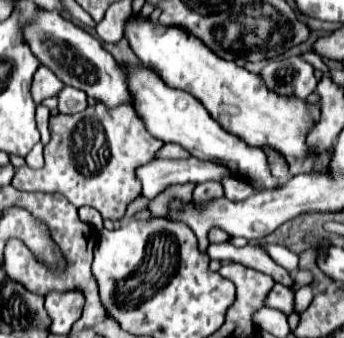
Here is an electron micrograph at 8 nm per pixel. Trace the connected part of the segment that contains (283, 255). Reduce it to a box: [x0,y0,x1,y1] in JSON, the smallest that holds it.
[258,243,299,271]

